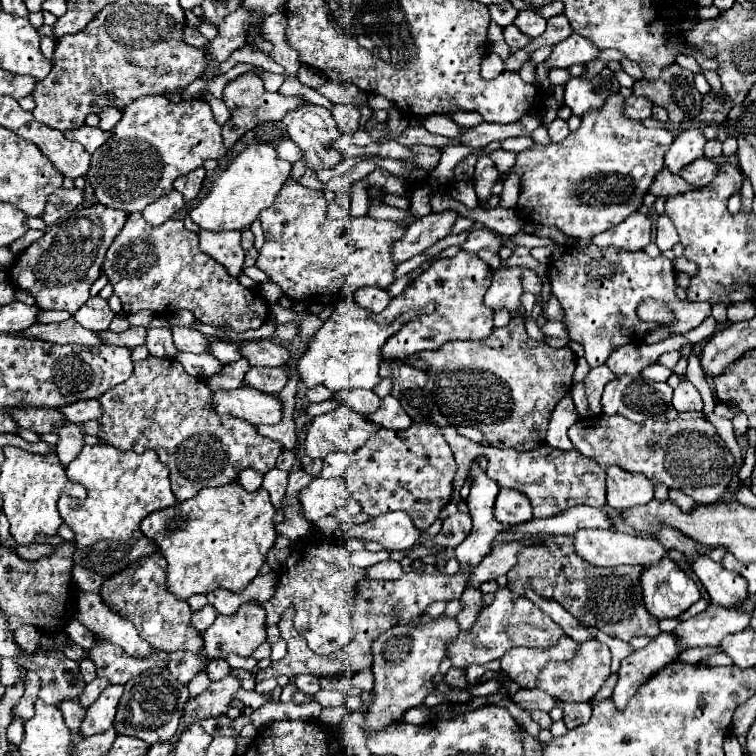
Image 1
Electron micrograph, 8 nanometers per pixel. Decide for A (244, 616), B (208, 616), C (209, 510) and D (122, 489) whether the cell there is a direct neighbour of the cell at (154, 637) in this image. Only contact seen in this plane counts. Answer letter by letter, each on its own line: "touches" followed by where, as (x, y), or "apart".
A: touches (203, 641)
B: touches (194, 625)
C: touches (166, 578)
D: touches (132, 563)

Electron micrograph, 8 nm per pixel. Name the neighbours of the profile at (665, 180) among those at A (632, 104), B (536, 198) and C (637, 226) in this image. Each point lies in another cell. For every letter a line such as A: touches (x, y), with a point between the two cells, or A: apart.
A: apart
B: touches (654, 178)
C: apart

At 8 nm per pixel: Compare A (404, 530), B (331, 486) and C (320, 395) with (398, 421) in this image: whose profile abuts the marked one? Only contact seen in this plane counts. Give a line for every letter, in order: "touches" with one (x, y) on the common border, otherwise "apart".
A: apart
B: apart
C: apart

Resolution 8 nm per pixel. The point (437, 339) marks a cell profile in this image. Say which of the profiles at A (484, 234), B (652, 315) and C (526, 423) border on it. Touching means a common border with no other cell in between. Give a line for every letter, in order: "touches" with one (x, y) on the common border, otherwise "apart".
A: touches (469, 251)
B: apart
C: touches (450, 341)

